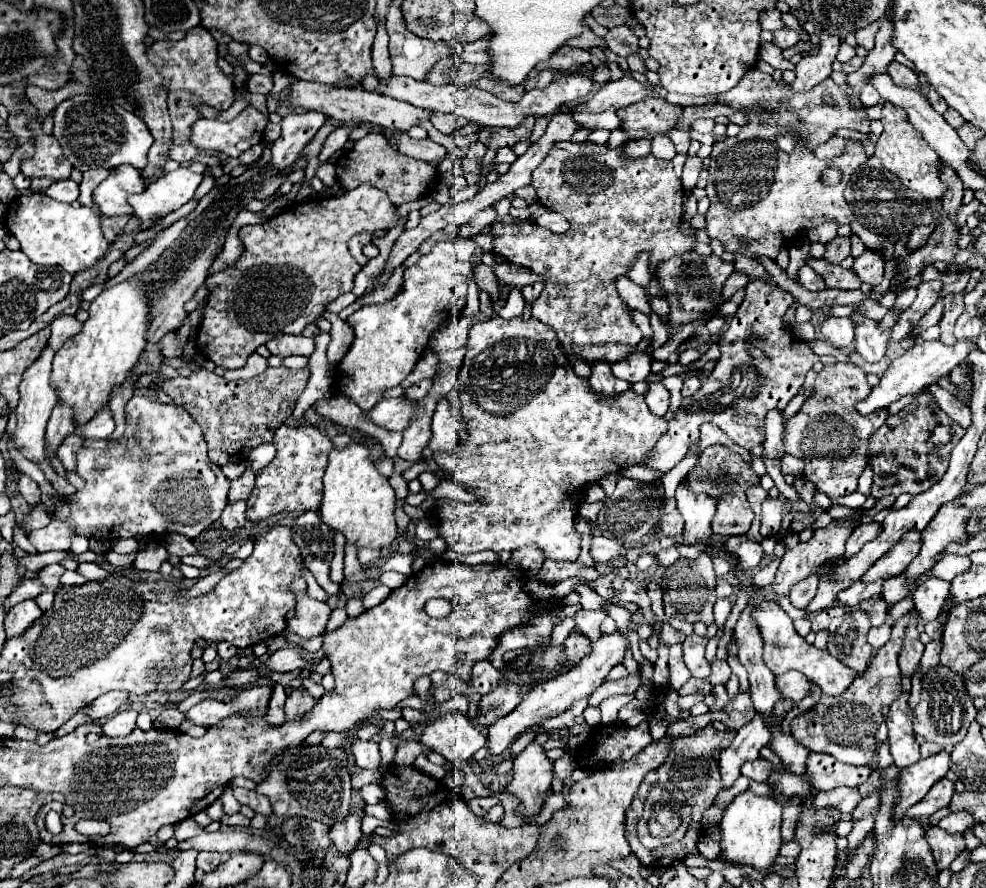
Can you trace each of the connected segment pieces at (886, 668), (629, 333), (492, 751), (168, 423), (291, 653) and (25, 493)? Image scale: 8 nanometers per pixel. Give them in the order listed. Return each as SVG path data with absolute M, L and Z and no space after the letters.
M902 617L894 623L890 641L880 647L870 663L870 669L852 681L852 685L844 691L844 695L828 697L822 695L818 705L814 705L810 711L798 715L790 723L790 735L800 741L800 745L808 747L816 753L828 753L840 759L848 765L870 765L876 757L876 737L864 731L864 723L884 723L884 707L888 707L888 701L894 701L898 697L900 689L900 669L898 669L898 653L902 649L902 637L904 629L908 625L908 617Z
M560 141L554 143L548 157L534 169L532 187L538 193L538 201L550 211L564 213L570 223L570 229L566 233L556 235L548 229L542 229L534 221L510 219L510 215L506 215L502 221L494 221L490 227L490 233L494 235L492 251L496 255L518 267L526 267L534 273L550 277L546 281L546 289L532 303L532 317L552 327L560 345L582 355L588 363L598 359L604 359L608 363L620 361L642 339L642 331L632 323L624 301L618 297L614 277L618 273L626 273L636 253L642 249L650 251L650 269L654 269L658 261L690 251L694 241L692 237L680 233L684 189L680 179L672 171L672 161L648 155L644 159L636 159L636 163L624 163L624 159L620 159L622 149L624 145L610 147L608 143L596 145L590 141Z
M612 633L612 635L602 635L600 639L592 641L592 651L588 653L588 657L584 657L578 667L570 669L568 673L560 675L558 679L552 679L552 681L546 681L542 683L542 687L534 687L530 689L530 693L522 699L522 703L506 717L500 717L496 719L492 725L484 727L486 731L486 747L488 747L488 755L490 757L496 757L496 755L502 755L524 731L528 731L530 727L534 725L542 725L546 719L554 717L554 715L560 715L562 711L566 711L576 699L592 693L594 689L598 689L604 681L604 677L608 675L608 671L622 663L624 659L624 651L628 647L628 641L626 637L622 637L620 633Z
M134 395L126 403L126 431L122 437L110 441L104 449L80 447L76 473L84 477L86 485L68 499L68 521L52 517L48 527L28 535L38 553L70 551L74 535L140 539L144 535L182 533L194 539L220 517L230 487L220 467L208 459L202 427L182 407L158 403L144 395Z
M286 647L286 649L280 649L276 651L266 667L270 667L272 671L280 671L280 673L286 673L286 671L296 671L296 669L306 669L310 667L304 659L302 659L302 647Z
M18 473L18 491L22 493L22 497L28 501L28 505L38 505L40 503L40 487L38 483L28 477L26 473Z

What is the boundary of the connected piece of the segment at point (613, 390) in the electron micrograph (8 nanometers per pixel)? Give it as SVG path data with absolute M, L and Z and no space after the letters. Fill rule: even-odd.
M590 363L592 375L590 375L590 387L604 395L618 395L626 389L630 389L630 383L624 383L624 379L618 379L612 375L608 363Z

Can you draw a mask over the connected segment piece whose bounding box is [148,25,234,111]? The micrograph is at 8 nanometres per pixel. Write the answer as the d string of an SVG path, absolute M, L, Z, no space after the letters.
M194 27L186 33L182 41L160 41L148 47L148 59L156 65L158 73L164 77L164 87L168 91L186 89L202 97L202 101L218 111L228 109L234 103L234 85L232 79L226 77L220 67L216 65L218 59L218 45L204 27Z

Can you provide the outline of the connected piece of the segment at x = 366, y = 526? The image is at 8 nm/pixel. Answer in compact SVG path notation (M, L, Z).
M350 443L348 447L332 447L328 467L324 473L324 499L320 507L322 521L346 535L356 547L388 547L396 539L394 521L396 493L386 477L378 473L370 459L370 449L362 443Z

